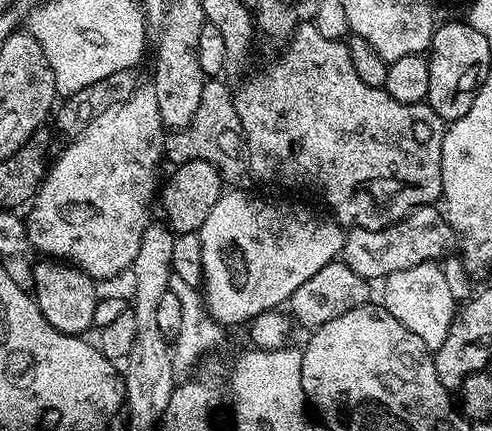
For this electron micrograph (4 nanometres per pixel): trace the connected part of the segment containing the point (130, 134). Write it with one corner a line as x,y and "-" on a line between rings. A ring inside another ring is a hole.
141,84
139,88
137,88
136,94
130,99
126,99
126,103
122,103
118,107
110,107
110,111
102,111
102,115
98,115
98,119
94,119
94,123
90,123
90,127
86,127
83,133
73,136
71,140
69,140
72,142
70,142
57,157
55,154
48,172
44,174
44,182
41,183
40,190
36,192
35,198
26,213
26,224
28,226
28,234
30,235
30,243
37,254
43,255
48,259
55,259
70,265
75,265
77,269
81,269
83,273
88,274
88,276
93,279
116,277
123,269
124,272
131,270
134,255
138,255
138,243
142,243
142,235
150,223
148,212
152,209
152,196
154,196
155,193
157,196
158,193
156,172
160,169
160,157
162,161
162,158
165,156
165,136
166,130
160,118
160,112
158,111
156,90
151,84

